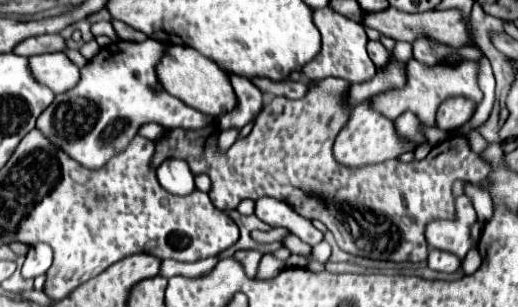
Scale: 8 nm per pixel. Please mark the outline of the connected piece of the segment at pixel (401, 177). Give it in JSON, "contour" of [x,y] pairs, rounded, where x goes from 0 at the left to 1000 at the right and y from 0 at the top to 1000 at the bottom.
{"contour":[[[629,251],[622,264],[598,264],[595,303],[583,322],[552,322],[529,316],[521,336],[510,342],[506,368],[490,394],[490,414],[479,446],[459,453],[436,498],[421,498],[417,453],[425,420],[398,414],[382,427],[363,420],[336,420],[324,427],[305,466],[305,492],[297,511],[297,537],[305,544],[317,518],[340,511],[355,518],[371,564],[398,564],[409,590],[405,648],[409,661],[429,681],[456,681],[467,648],[502,648],[510,635],[533,642],[552,655],[575,700],[591,713],[622,720],[633,752],[641,752],[653,805],[680,831],[699,831],[714,844],[737,850],[795,850],[811,857],[826,837],[826,798],[819,772],[819,746],[838,713],[880,713],[880,668],[873,635],[873,603],[880,583],[934,583],[946,570],[950,544],[938,518],[915,498],[903,472],[896,440],[876,440],[853,459],[849,472],[834,479],[834,492],[815,524],[776,531],[768,518],[753,518],[741,531],[703,537],[703,544],[668,544],[645,518],[641,479],[649,440],[660,427],[664,401],[676,388],[676,362],[683,355],[672,336],[672,296],[680,270],[668,257]]]}

